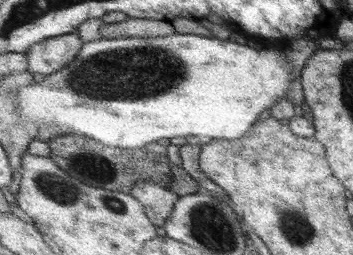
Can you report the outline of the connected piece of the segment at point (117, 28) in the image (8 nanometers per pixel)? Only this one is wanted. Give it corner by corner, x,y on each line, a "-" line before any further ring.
130,18
125,22
107,23
101,28
102,38
127,37
159,37
177,34
173,23
153,20

